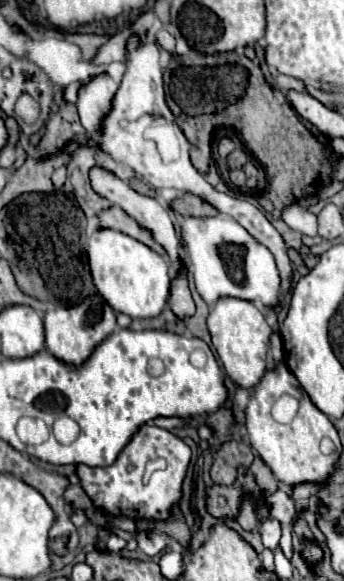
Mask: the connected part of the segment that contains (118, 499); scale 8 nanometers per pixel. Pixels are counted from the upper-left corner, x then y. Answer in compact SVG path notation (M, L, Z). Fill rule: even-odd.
M146 424L132 442L120 452L118 460L112 466L106 468L90 468L90 466L78 466L80 486L86 490L86 494L92 498L94 506L114 514L114 516L128 516L128 518L154 518L164 520L170 512L170 506L180 500L182 494L182 480L186 474L190 462L190 448L172 432L158 428L154 424ZM164 458L166 468L156 470L150 480L144 484L144 466L150 460Z

